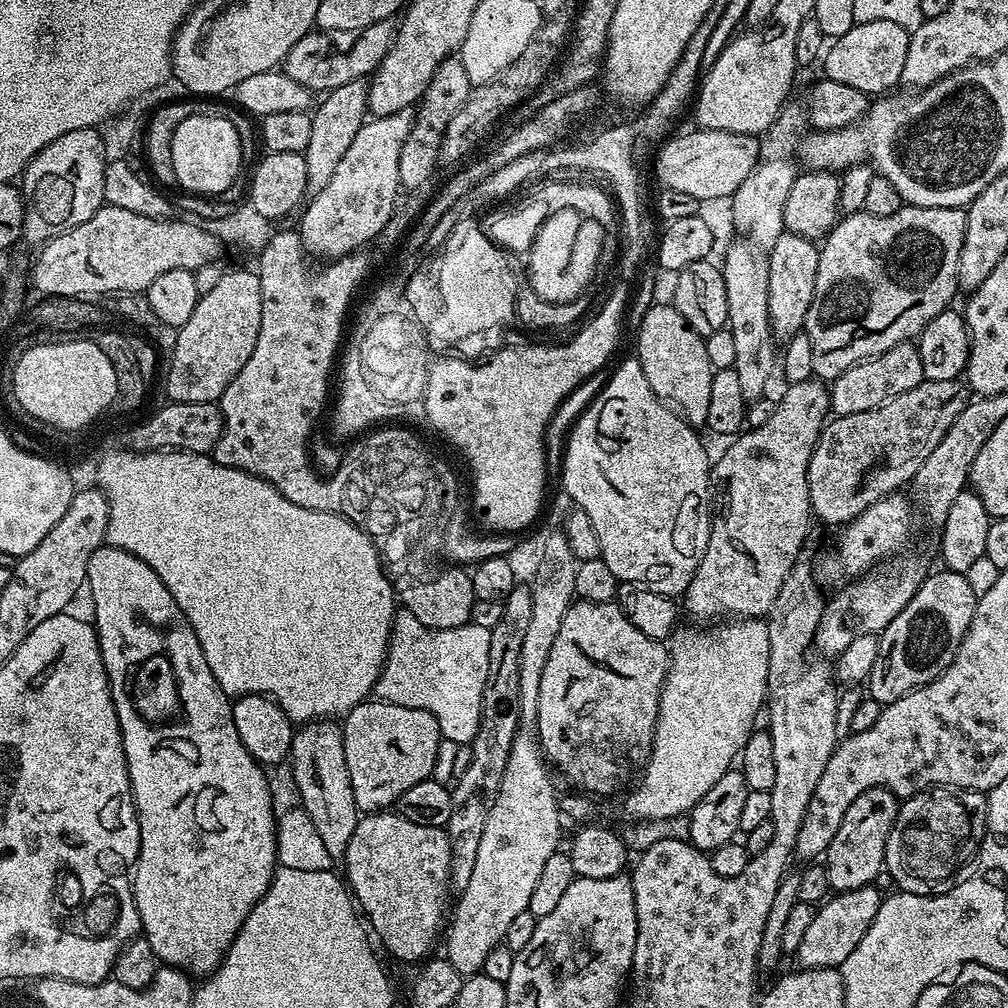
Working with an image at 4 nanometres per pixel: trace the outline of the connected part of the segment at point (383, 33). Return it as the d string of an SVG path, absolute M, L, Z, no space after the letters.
M395 19L379 20L358 30L313 30L307 32L286 54L282 70L294 82L306 86L313 94L327 94L346 82L371 77L376 67L394 46L398 24Z

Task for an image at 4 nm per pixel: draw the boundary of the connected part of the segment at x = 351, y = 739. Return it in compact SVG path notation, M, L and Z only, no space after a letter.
M375 698L356 708L350 708L343 717L346 766L350 774L350 786L354 786L354 798L361 813L382 812L393 807L410 786L429 779L440 756L442 737L440 727L426 710L414 710L410 706L384 704Z

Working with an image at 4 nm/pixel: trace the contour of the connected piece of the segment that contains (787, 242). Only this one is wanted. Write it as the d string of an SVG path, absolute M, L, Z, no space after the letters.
M784 232L774 242L774 246L767 249L766 259L768 261L768 281L770 282L770 302L768 313L770 314L770 326L772 335L777 341L787 342L794 338L799 332L804 331L806 314L810 310L810 302L814 302L814 278L818 278L818 258L820 250L815 240L807 240L793 232Z

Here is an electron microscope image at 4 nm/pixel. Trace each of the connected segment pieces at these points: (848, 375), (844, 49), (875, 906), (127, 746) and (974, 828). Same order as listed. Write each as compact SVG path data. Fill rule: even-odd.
M905 342L878 354L861 364L850 366L836 380L831 381L828 406L833 417L862 414L862 410L881 408L890 398L914 390L924 381L920 349L915 343Z
M862 22L854 25L846 34L835 37L827 45L822 57L823 75L834 82L854 86L869 94L888 94L902 78L902 66L906 66L906 50L910 33L894 22Z
M876 886L846 890L829 895L823 904L813 911L810 927L806 930L794 960L800 968L839 968L854 954L858 942L870 930L870 922L874 922L874 914L878 914L882 892Z
M101 546L98 559L90 560L90 576L100 588L112 592L120 580L120 559L124 559L124 600L104 600L100 604L100 613L94 619L98 646L102 650L102 660L106 666L108 685L112 691L112 701L118 714L120 733L124 743L124 753L128 763L128 777L132 787L132 801L136 807L136 817L140 827L140 853L136 859L136 867L131 873L132 893L136 909L140 915L140 927L143 935L150 942L157 961L170 968L179 968L193 977L207 977L216 971L228 953L228 947L234 942L238 930L252 913L252 907L266 894L269 884L273 880L273 873L278 868L276 859L276 826L278 812L272 809L272 788L268 785L268 776L265 769L242 746L242 738L238 738L238 729L234 727L232 717L232 700L229 693L222 690L220 678L214 674L212 662L206 658L204 646L198 642L196 629L190 626L187 612L180 609L180 604L174 602L174 594L166 590L162 578L146 566L134 554L122 553L119 548Z
M937 788L909 796L899 805L896 821L886 838L884 867L887 875L892 875L895 887L902 892L915 896L937 896L939 892L948 891L952 875L977 855L984 840L984 827L988 817L988 798L983 792L969 792L955 788Z

